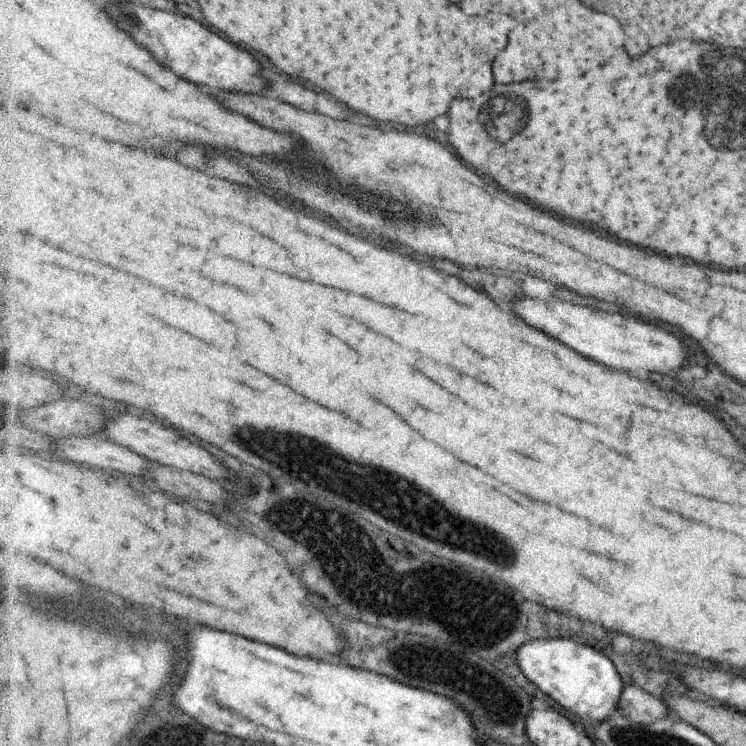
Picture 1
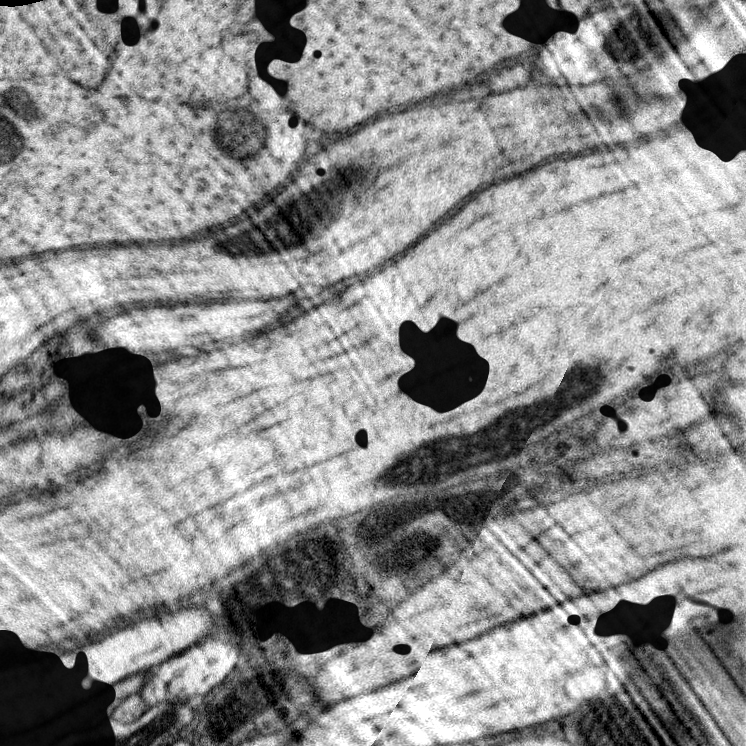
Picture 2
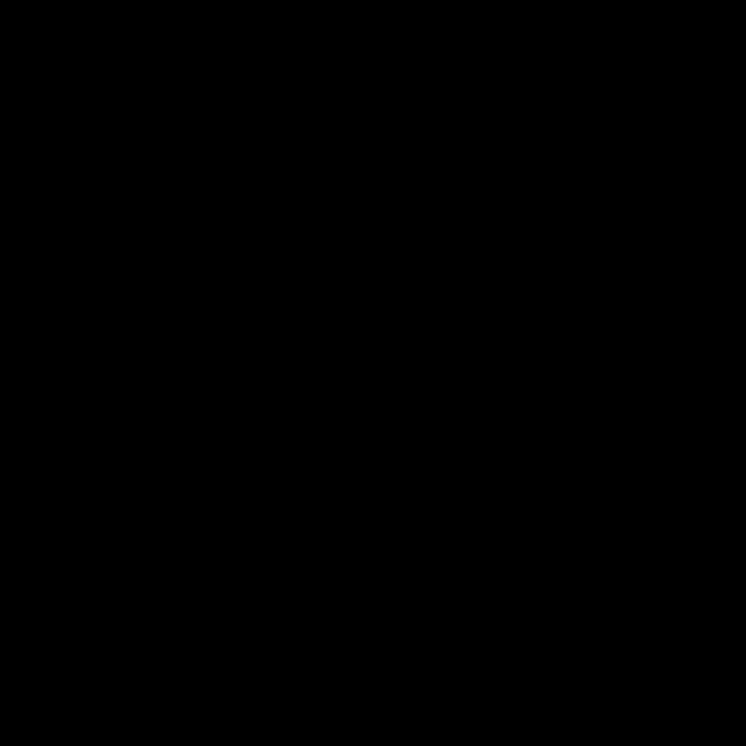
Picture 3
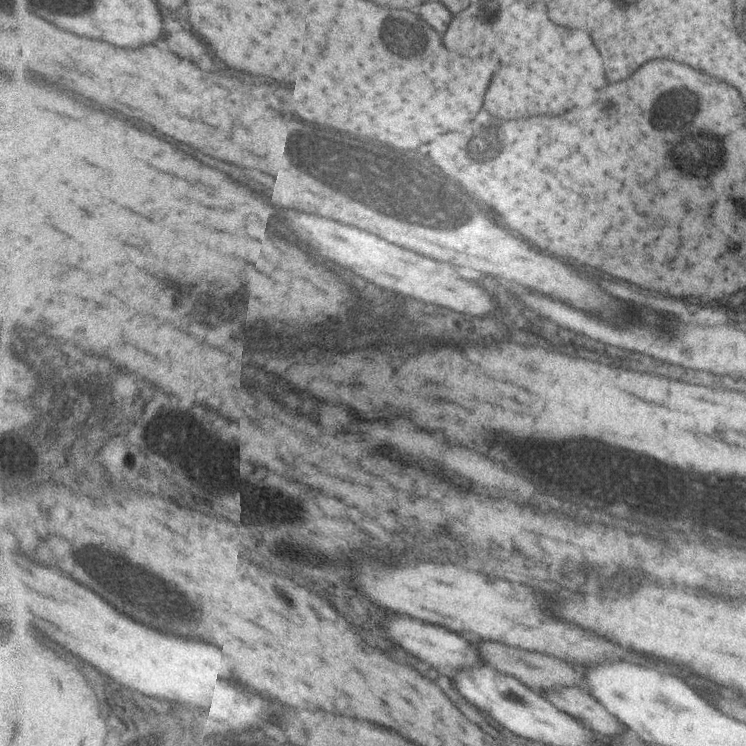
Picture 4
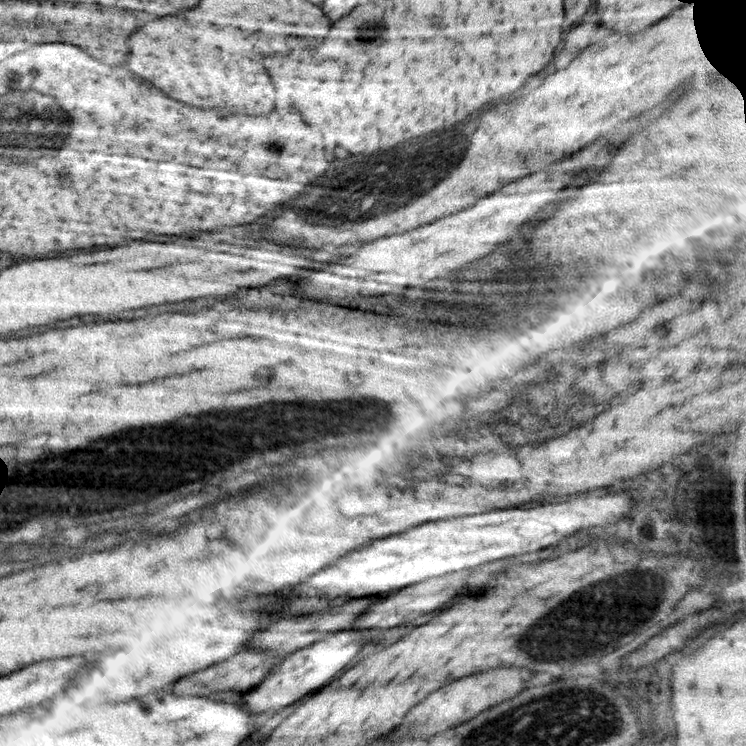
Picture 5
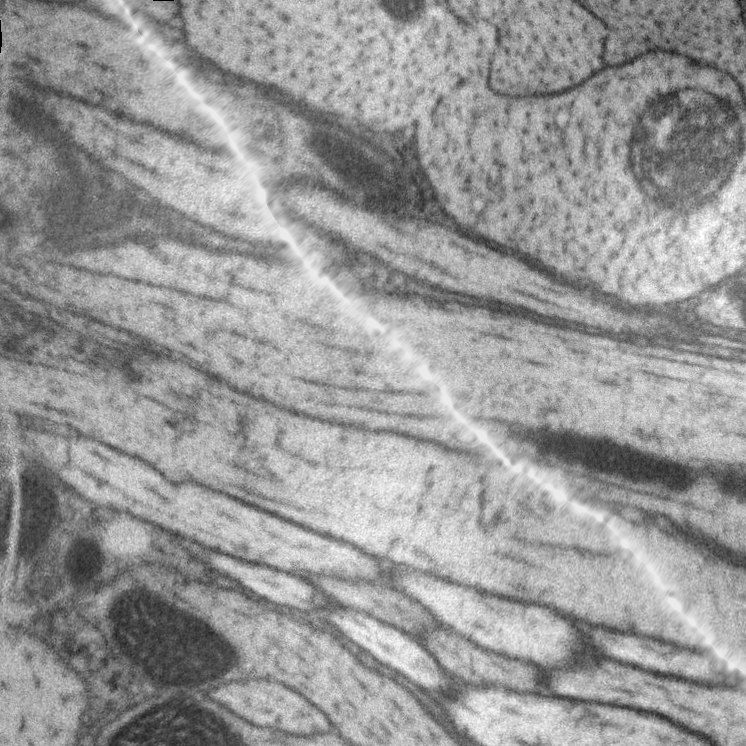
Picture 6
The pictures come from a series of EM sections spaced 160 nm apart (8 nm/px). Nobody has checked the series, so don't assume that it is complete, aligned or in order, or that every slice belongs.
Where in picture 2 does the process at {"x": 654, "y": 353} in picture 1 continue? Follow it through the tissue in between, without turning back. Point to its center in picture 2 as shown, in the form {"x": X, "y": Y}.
{"x": 176, "y": 327}

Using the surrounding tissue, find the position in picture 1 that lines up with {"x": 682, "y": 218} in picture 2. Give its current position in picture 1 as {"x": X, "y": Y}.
{"x": 75, "y": 237}

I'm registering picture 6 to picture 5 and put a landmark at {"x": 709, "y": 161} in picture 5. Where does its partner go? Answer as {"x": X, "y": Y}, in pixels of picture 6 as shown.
{"x": 9, "y": 160}

